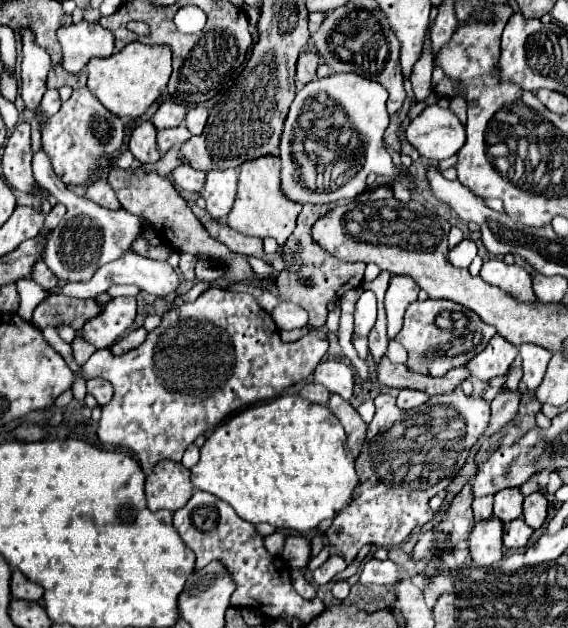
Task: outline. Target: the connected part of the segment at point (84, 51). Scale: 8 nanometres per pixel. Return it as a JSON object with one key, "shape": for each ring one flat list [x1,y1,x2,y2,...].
{"shape":[[71,23,57,31,57,39,63,47,63,69,69,73,79,73,93,57,113,55,113,35,99,23]]}

